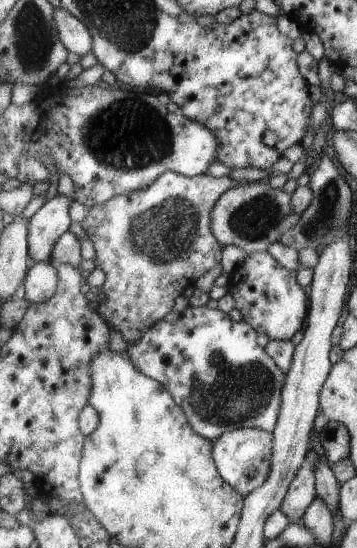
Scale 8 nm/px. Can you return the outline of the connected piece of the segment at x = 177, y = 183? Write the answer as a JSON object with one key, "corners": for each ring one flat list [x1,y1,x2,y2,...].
{"corners":[[174,171,165,172,155,183,132,196,116,196,107,203,96,205,89,210,83,222,87,236,95,244,96,265,105,271,107,280,102,287,105,301,95,302,98,310,108,319,127,342,138,343,144,335,164,320,176,308,176,300,212,268,222,264,223,242,214,231,212,212,216,204,231,188,240,181,234,178,214,178,210,174,189,177]]}

